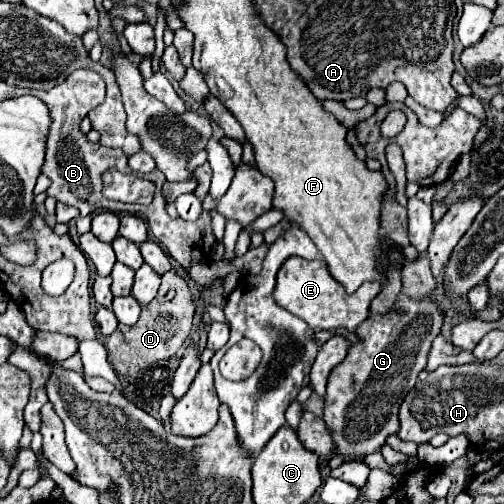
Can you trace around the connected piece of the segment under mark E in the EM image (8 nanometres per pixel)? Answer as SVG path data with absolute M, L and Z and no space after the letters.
M298 256L288 258L282 268L278 270L278 282L274 290L274 298L280 306L290 310L294 316L302 318L310 324L314 330L336 330L340 326L348 328L350 332L356 332L358 324L362 324L370 314L370 302L380 294L382 284L380 282L368 282L362 284L354 294L346 294L344 286L338 284L324 260L304 260Z

